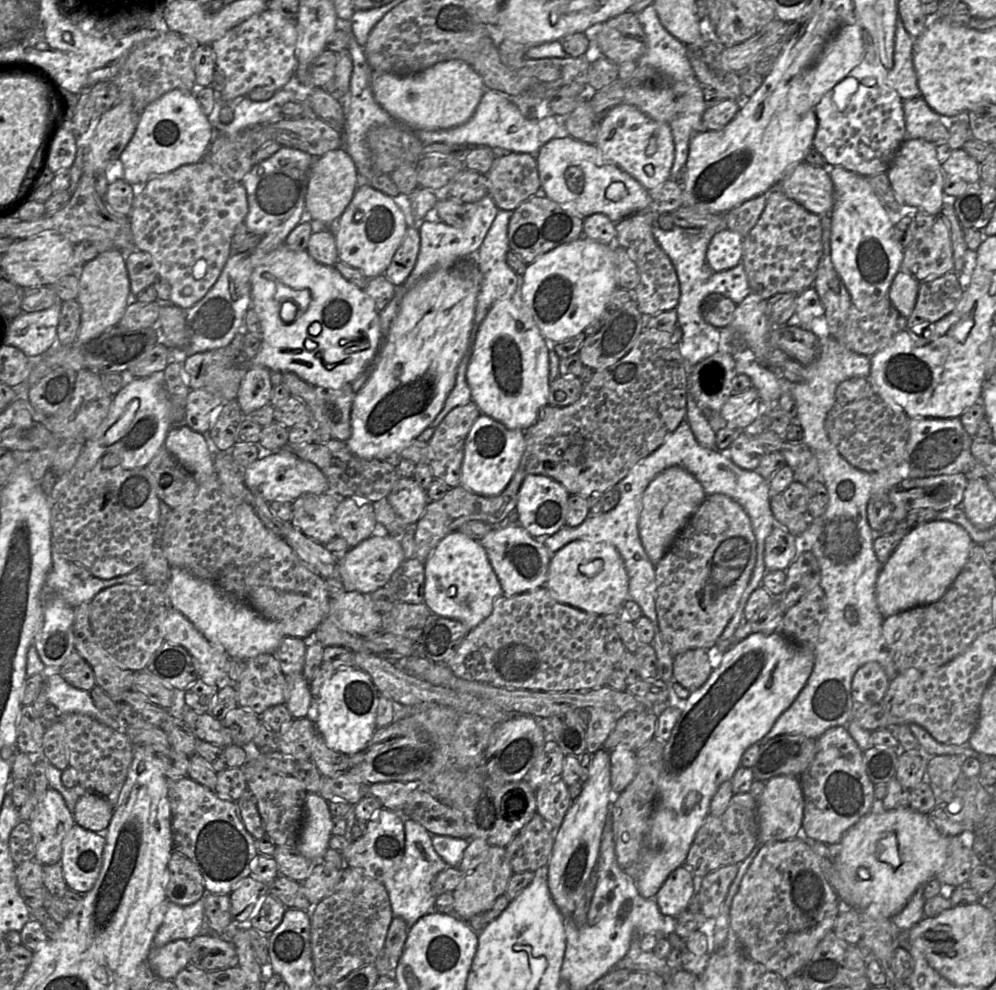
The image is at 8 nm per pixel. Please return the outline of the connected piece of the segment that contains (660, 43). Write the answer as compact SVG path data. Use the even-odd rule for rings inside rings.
M650 4L645 7L637 14L637 18L647 37L647 48L644 54L637 59L637 65L655 67L676 81L676 116L669 125L675 145L675 159L671 173L678 174L688 160L691 137L696 132L703 130L702 116L707 109L703 97L703 87L689 62L686 45L666 30L658 18L654 5Z

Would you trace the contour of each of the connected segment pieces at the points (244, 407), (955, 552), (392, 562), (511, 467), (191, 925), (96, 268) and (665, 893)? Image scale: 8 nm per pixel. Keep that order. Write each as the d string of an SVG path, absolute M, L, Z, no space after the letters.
M251 366L242 378L237 395L243 415L270 404L272 388L269 370L261 366Z
M934 520L906 535L878 575L876 600L884 618L938 601L952 585L969 559L974 543L960 525Z
M378 531L359 545L350 548L345 557L339 561L340 581L345 591L356 591L369 595L385 587L392 574L406 560L399 538Z
M481 413L473 423L464 445L461 485L478 495L495 497L503 492L516 472L525 450L525 430L509 429Z
M204 896L191 905L168 902L162 924L153 938L153 948L183 939L192 940L203 932L205 919Z
M118 249L107 250L85 263L78 271L81 324L75 343L85 343L116 326L132 300L125 255Z
M685 864L672 871L655 895L661 913L674 918L686 911L693 895L699 892L699 880Z

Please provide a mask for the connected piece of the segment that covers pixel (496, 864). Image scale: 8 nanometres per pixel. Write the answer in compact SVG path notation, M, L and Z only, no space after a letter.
M491 846L486 858L452 892L454 914L468 919L487 910L505 893L513 874L505 847Z

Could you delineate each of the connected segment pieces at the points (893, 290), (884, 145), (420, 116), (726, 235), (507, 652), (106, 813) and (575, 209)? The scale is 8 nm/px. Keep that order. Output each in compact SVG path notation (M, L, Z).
M899 271L890 286L888 298L898 312L908 318L915 307L920 282L904 271Z
M878 44L865 47L861 63L854 68L846 78L839 83L833 91L828 92L828 98L848 97L846 107L837 107L841 113L820 116L813 139L815 148L825 159L826 167L840 166L852 172L869 177L886 172L903 141L906 139L906 125L903 110L903 99L888 83L888 70L883 66Z
M462 60L438 62L408 76L373 72L371 88L376 102L391 117L415 130L443 130L466 123L487 89L480 74Z
M720 229L712 237L706 262L714 272L729 270L742 262L743 237L729 229Z
M541 586L514 596L497 597L491 614L467 633L447 666L459 678L507 689L588 691L607 686L609 676L617 667L607 654L606 635L602 616L559 603L545 586Z
M86 793L78 798L73 817L81 827L99 832L108 828L113 811L106 798L96 793Z
M571 136L555 137L544 144L535 157L541 182L541 194L582 219L595 213L602 213L617 223L637 212L649 209L650 192L619 166L607 161L594 144L584 143Z

